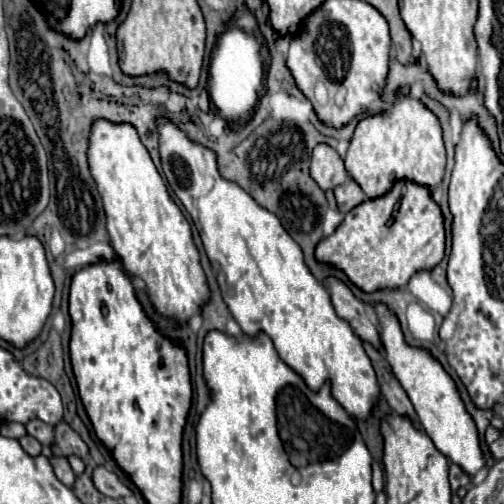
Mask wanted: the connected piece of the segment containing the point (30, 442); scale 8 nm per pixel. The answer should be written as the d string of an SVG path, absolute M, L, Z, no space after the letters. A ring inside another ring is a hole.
M24 435L24 437L20 437L18 439L20 441L20 445L22 445L22 449L30 455L30 457L38 457L40 453L42 453L42 445L34 439L34 437L30 437L30 435Z

